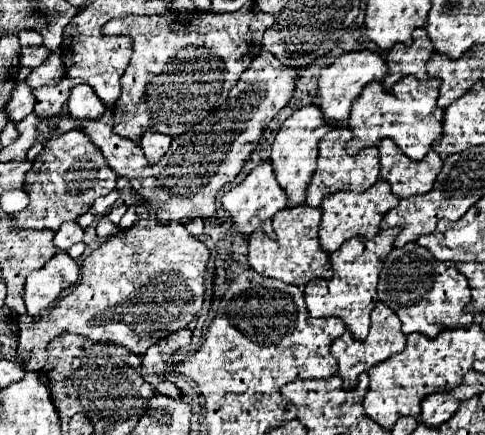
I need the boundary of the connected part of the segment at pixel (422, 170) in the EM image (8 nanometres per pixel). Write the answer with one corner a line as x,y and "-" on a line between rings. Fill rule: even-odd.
383,139
379,143
379,165
379,179
387,181
395,195
411,197
433,189
441,171
441,157
429,151
423,161
411,161
391,139

